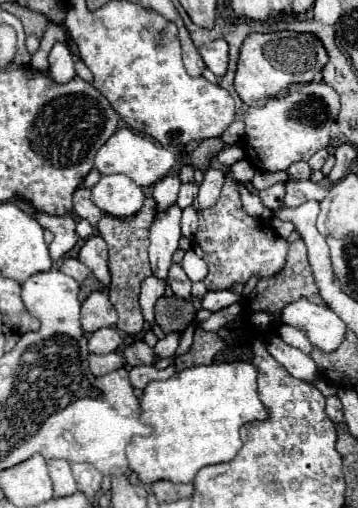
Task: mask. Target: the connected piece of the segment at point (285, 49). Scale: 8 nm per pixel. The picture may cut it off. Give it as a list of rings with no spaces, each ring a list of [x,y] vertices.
[[[279,30],[269,34],[253,32],[245,38],[245,44],[239,52],[235,90],[247,106],[261,106],[269,98],[285,96],[287,86],[293,82],[311,82],[315,74],[323,70],[327,60],[327,50],[315,34],[301,34],[291,30]]]

